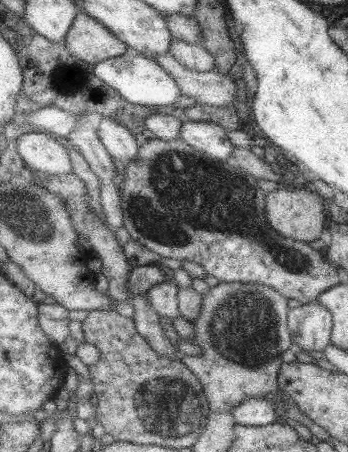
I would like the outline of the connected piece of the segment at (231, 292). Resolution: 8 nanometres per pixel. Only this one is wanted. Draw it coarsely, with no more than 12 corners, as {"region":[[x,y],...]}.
{"region":[[219,281],[178,359],[209,411],[274,394],[288,299]]}

